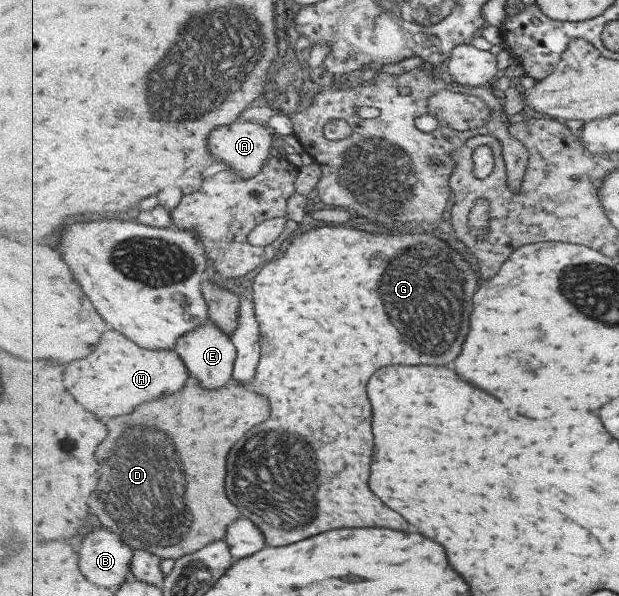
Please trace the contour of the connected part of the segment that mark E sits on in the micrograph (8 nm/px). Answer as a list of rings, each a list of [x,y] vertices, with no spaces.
[[[209,320],[206,326],[182,336],[176,351],[184,359],[186,367],[190,369],[190,378],[196,379],[202,388],[220,389],[232,379],[237,348],[233,345],[233,339],[224,334],[213,321]]]

